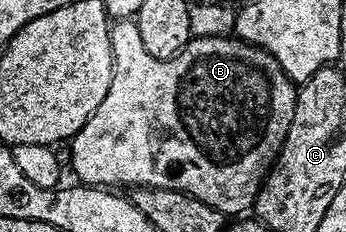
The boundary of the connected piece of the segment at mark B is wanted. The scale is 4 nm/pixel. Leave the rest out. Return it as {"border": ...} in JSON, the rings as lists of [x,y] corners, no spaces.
{"border":[[[120,20],[111,27],[112,32],[112,79],[106,97],[102,104],[86,120],[81,130],[70,139],[72,146],[72,170],[77,174],[81,183],[101,188],[116,188],[121,182],[127,188],[151,188],[154,190],[177,190],[183,194],[189,194],[192,198],[202,200],[202,204],[210,204],[218,212],[226,216],[240,216],[251,211],[256,204],[256,193],[264,183],[264,176],[272,168],[276,156],[279,154],[282,144],[288,135],[290,124],[294,120],[294,108],[298,93],[297,83],[288,77],[274,60],[272,54],[268,54],[260,46],[251,46],[249,42],[235,36],[224,37],[222,35],[210,35],[206,37],[191,37],[182,49],[172,58],[158,60],[146,52],[142,45],[142,36],[138,36],[138,28],[135,21]]]}

